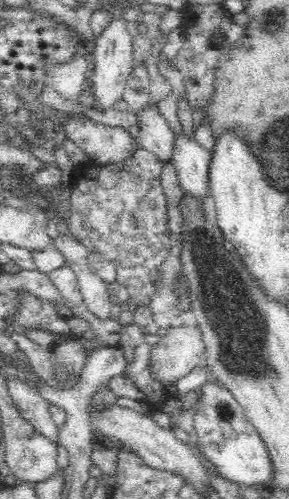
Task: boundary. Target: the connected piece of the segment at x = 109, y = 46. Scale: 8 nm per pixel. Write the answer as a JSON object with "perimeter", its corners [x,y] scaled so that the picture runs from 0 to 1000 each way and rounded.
{"perimeter":[[[391,40],[332,82],[332,100],[311,110],[322,118],[322,144],[315,154],[315,190],[322,190],[322,218],[356,226],[394,218],[398,206],[426,198],[426,188],[453,144],[467,138],[457,74],[433,54],[429,40]]]}

